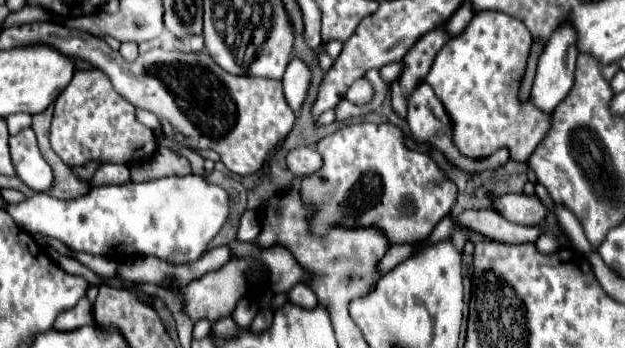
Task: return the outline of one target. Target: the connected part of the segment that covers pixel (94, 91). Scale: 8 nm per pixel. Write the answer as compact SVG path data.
M94 68L94 70L78 70L72 78L72 82L66 86L66 90L58 96L54 104L54 118L52 118L52 128L50 128L50 146L54 154L70 168L80 168L86 166L88 162L96 164L130 164L132 160L136 162L146 162L154 156L156 152L156 136L150 128L140 124L136 120L136 108L122 100L118 92L114 92L110 78Z

